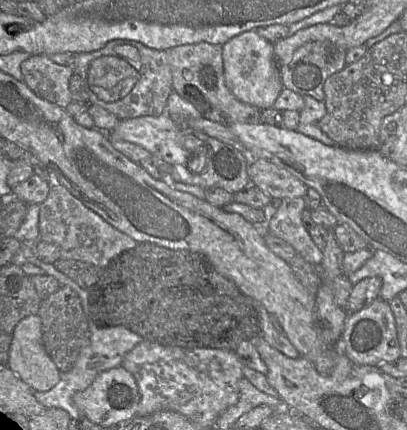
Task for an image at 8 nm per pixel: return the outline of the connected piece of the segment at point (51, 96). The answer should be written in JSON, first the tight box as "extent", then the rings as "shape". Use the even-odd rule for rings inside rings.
{"extent":[20,55,73,108],"shape":[[[31,55],[20,68],[24,82],[37,96],[61,108],[73,101],[69,91],[71,66],[57,64],[45,55]]]}

